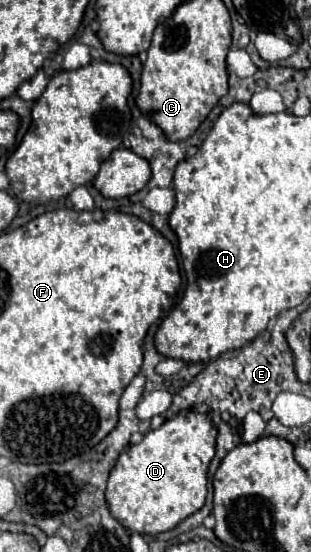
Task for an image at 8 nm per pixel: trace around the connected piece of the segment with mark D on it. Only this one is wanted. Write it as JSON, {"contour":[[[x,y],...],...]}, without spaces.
{"contour":[[[192,410],[176,414],[158,430],[144,434],[140,444],[126,448],[112,466],[106,504],[130,532],[160,534],[198,512],[206,500],[208,464],[216,454],[216,430],[208,416]]]}

